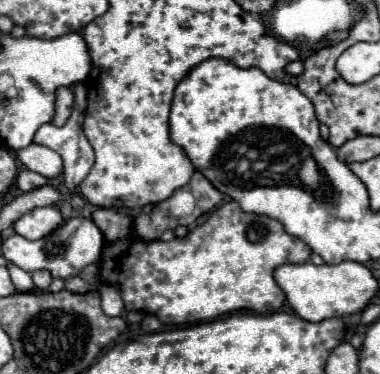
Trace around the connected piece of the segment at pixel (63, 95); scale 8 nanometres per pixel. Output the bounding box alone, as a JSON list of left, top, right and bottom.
[53,88,73,126]

